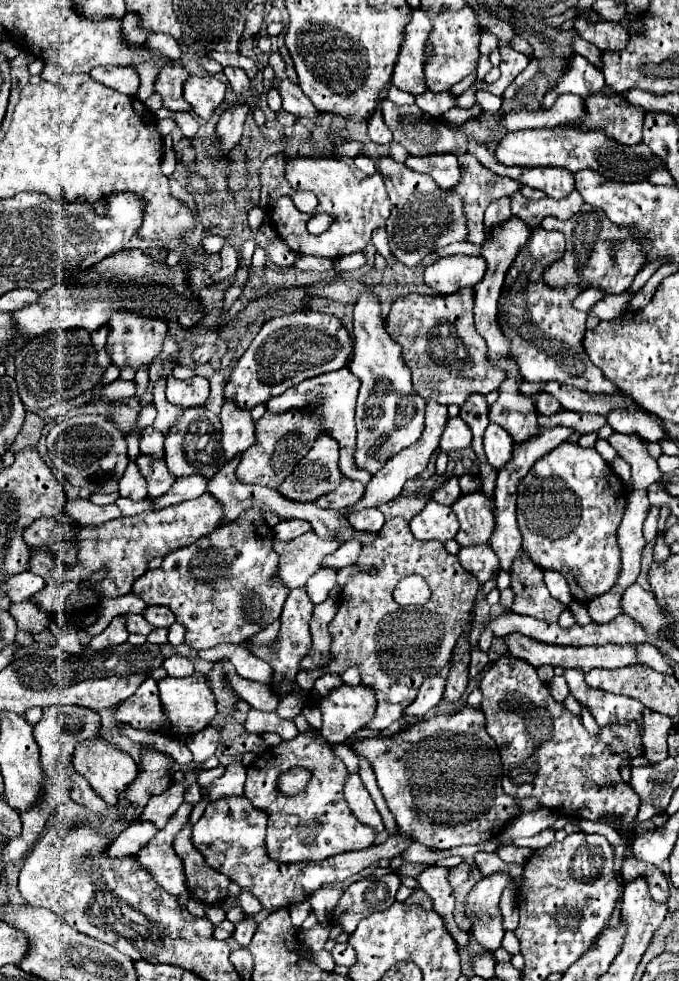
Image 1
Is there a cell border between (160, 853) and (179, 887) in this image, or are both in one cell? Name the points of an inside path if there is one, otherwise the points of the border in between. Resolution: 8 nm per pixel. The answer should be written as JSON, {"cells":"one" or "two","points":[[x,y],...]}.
{"cells":"one","points":[[163,878]]}

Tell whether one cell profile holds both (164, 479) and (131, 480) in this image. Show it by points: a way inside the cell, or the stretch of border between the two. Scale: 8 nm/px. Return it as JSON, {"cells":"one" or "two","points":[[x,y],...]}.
{"cells":"two","points":[[136,462],[138,469],[141,471],[142,477],[145,477],[146,485],[148,486],[148,497]]}

